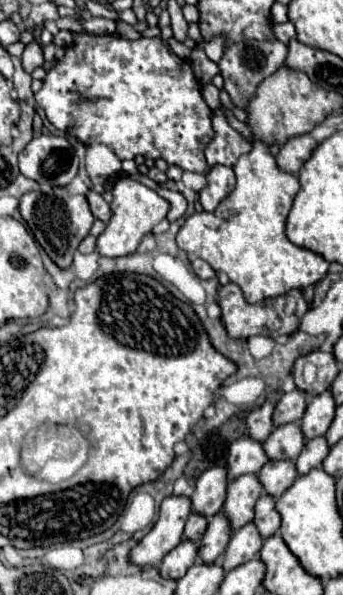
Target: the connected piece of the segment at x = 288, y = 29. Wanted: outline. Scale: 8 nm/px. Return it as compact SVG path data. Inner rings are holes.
M286 21L286 23L280 23L274 27L274 33L276 33L276 39L282 41L282 43L288 43L290 39L296 37L296 27L292 25L292 21Z

